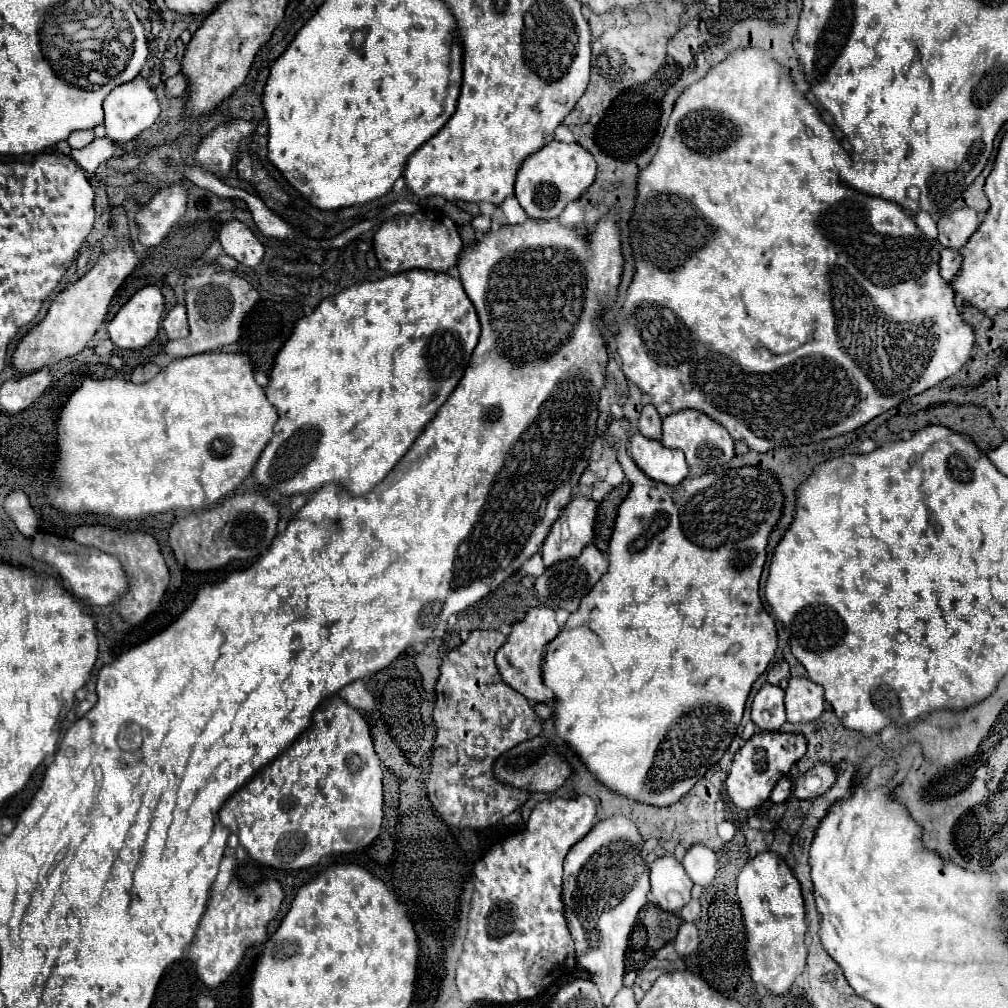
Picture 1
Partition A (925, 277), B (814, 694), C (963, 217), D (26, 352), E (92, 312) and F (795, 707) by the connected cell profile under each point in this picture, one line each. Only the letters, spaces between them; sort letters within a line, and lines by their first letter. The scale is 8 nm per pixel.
A
B F
C
D E

